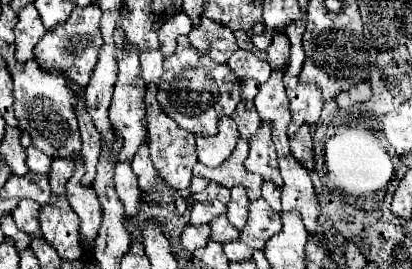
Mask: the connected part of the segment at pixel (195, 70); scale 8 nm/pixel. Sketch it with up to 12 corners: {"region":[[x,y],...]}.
{"region":[[187,36],[165,60],[157,102],[183,130],[217,134],[241,102],[227,64]]}

